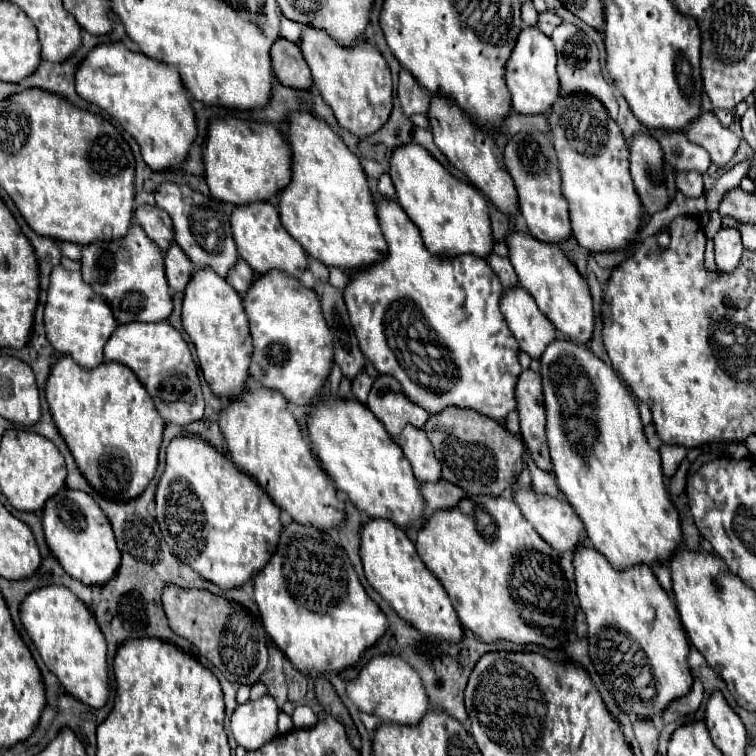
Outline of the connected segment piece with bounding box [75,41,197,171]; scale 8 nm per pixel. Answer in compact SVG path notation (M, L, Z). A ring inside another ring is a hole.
M121 41L97 45L81 63L75 75L77 95L117 119L139 143L143 161L153 171L179 167L197 137L195 113L179 71L143 53L129 51Z

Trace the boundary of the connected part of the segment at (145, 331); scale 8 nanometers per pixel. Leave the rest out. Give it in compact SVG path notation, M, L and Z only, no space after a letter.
M167 321L161 323L127 323L119 325L105 345L105 361L117 361L129 367L151 395L165 423L189 425L203 419L203 395L197 367L191 359L189 345L181 333Z

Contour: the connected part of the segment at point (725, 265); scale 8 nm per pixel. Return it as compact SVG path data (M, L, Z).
M721 227L715 233L715 263L721 271L733 271L741 259L743 243L737 227Z

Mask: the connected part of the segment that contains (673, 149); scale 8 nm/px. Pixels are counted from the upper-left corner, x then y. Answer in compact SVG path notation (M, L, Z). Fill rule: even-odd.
M657 131L655 139L659 141L663 153L665 153L665 163L671 167L679 169L697 169L705 173L711 165L709 153L691 143L685 133L667 133L667 131Z

